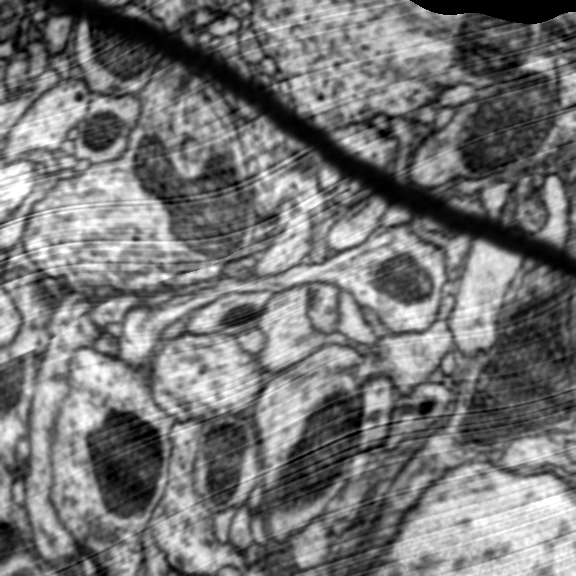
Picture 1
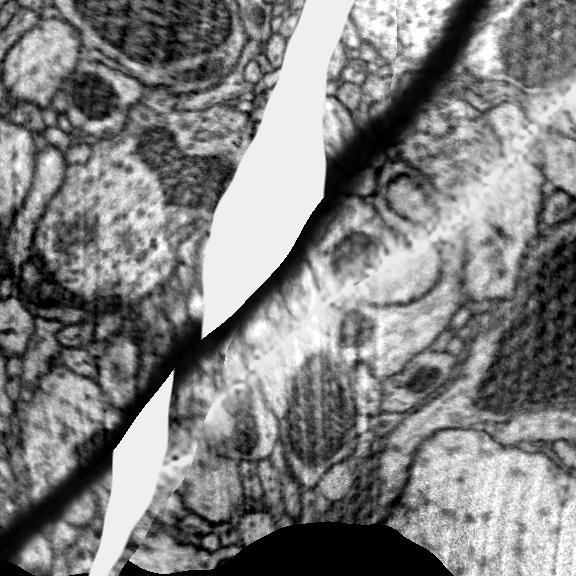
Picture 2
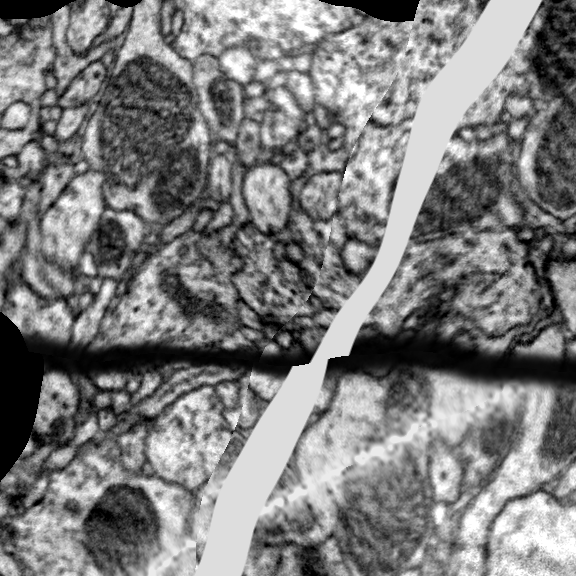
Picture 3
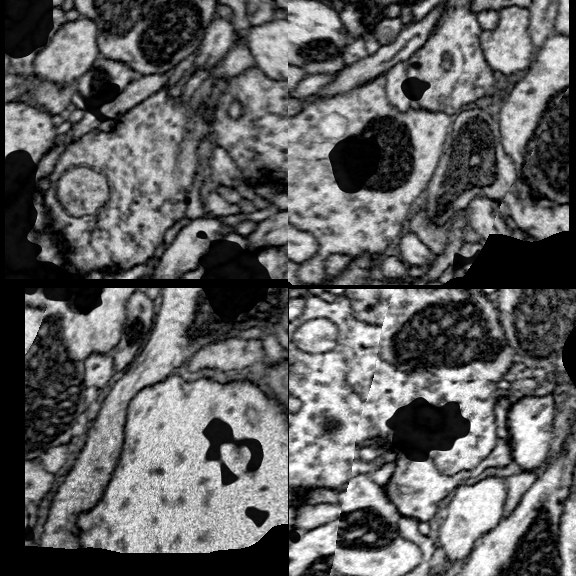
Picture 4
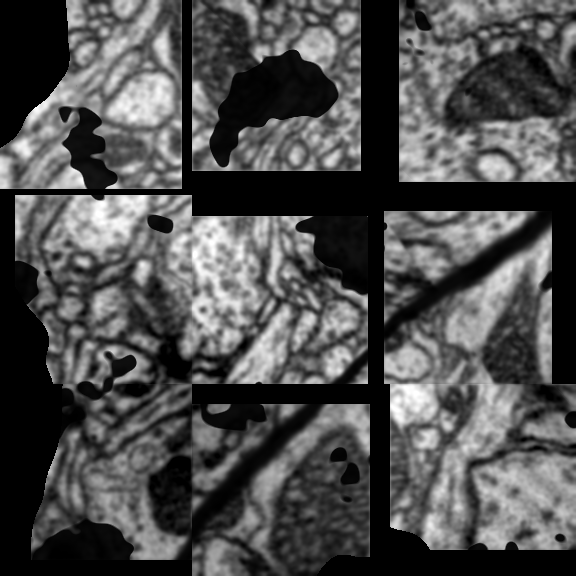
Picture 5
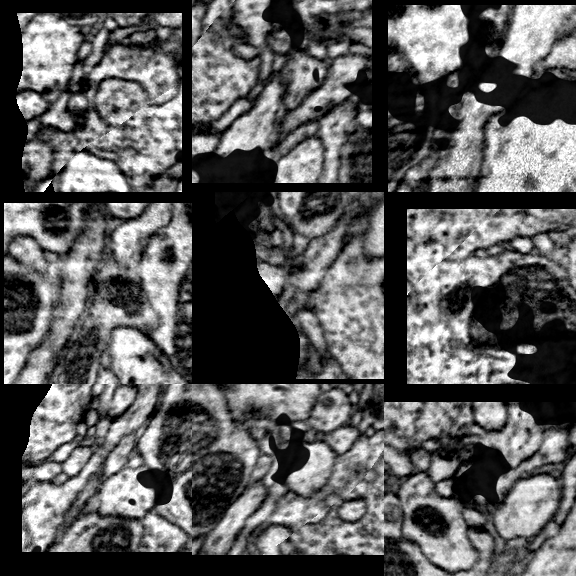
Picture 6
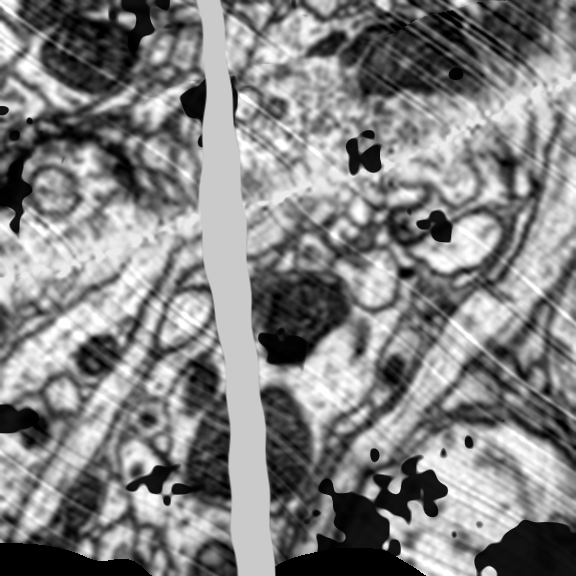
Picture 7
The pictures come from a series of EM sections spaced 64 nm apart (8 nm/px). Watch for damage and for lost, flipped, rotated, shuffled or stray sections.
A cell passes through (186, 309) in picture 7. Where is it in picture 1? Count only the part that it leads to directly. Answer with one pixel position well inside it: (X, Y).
(290, 343)

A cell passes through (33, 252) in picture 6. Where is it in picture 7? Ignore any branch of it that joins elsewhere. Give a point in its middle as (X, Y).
(64, 395)

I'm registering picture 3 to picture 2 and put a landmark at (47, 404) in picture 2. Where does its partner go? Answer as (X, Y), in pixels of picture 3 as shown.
(75, 469)

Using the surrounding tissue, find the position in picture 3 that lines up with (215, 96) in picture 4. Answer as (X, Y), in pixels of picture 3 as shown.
(224, 250)

